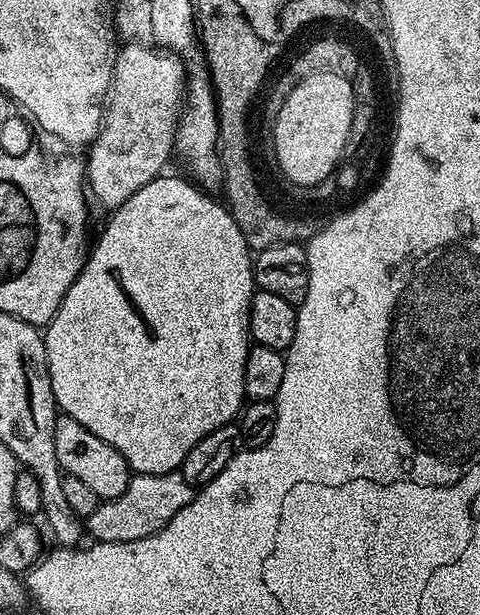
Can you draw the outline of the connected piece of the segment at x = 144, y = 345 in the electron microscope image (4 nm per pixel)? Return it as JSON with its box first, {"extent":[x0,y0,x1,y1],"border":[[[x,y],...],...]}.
{"extent":[44,176,257,474],"border":[[[171,176],[167,182],[158,182],[156,178],[149,184],[145,184],[139,191],[133,192],[133,196],[129,196],[129,200],[125,200],[125,204],[121,204],[110,215],[111,218],[107,222],[107,227],[99,234],[99,239],[94,239],[93,245],[90,247],[89,253],[83,263],[83,271],[77,276],[77,280],[73,280],[73,284],[69,288],[69,292],[65,292],[65,300],[61,300],[61,304],[57,308],[57,312],[51,318],[45,327],[44,348],[47,349],[47,370],[51,377],[53,396],[55,397],[55,405],[64,414],[68,414],[73,420],[77,420],[77,424],[81,424],[85,428],[89,428],[89,432],[93,432],[93,436],[101,436],[101,440],[105,440],[105,444],[113,444],[113,448],[117,448],[117,452],[121,452],[121,456],[125,456],[128,466],[131,467],[135,474],[170,474],[178,471],[183,465],[185,456],[189,456],[193,444],[197,444],[197,440],[201,440],[205,436],[209,436],[209,432],[213,432],[217,428],[234,423],[240,417],[241,411],[245,406],[245,360],[249,349],[249,316],[251,315],[251,302],[257,293],[255,285],[255,267],[253,265],[253,254],[249,249],[245,236],[241,236],[241,228],[237,228],[237,224],[233,220],[230,210],[222,201],[214,202],[210,193],[200,190],[191,190],[194,181],[190,181],[188,186],[183,186],[183,179],[177,179]]]}

